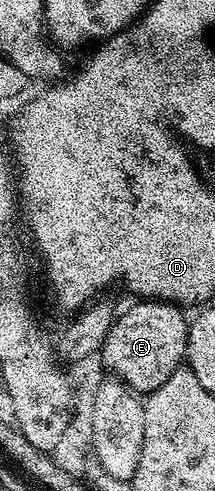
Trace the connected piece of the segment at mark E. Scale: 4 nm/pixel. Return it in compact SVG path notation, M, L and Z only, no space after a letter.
M139 299L127 310L120 312L113 324L109 335L103 344L101 360L108 369L108 374L114 375L118 380L123 381L130 389L135 390L140 395L146 395L157 391L173 371L177 371L184 364L187 355L187 326L188 318L183 318L184 310L178 305L173 305L169 301L153 301L150 299Z

